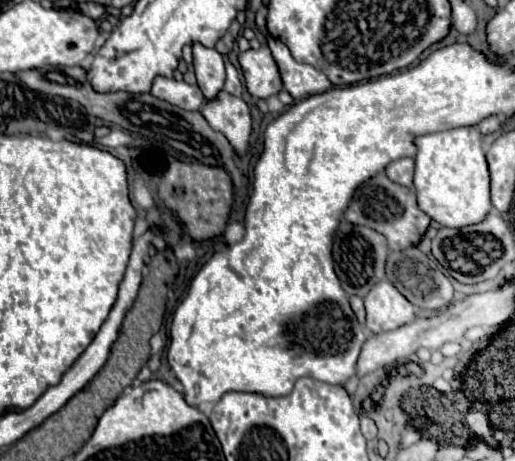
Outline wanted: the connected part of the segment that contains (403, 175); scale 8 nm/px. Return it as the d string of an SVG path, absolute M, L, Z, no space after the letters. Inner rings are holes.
M401 158L401 160L391 162L385 168L385 174L401 186L413 186L413 170L415 170L415 160L413 158Z

